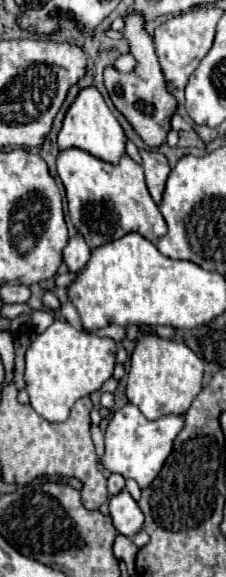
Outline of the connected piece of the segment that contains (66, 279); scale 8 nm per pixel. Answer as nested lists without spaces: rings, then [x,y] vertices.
[[[70,272],[62,275],[57,275],[57,278],[55,277],[53,292],[57,295],[61,303],[69,302],[68,296],[63,294],[63,289],[69,287],[70,284],[76,279],[76,277],[77,274]]]

